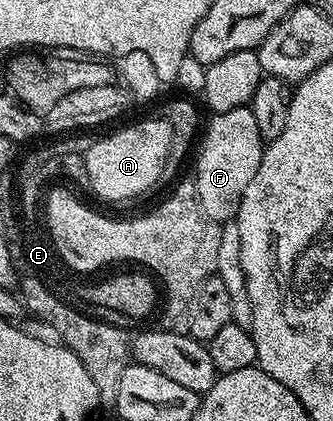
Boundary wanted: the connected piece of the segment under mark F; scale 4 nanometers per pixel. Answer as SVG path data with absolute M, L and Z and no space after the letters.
M250 105L242 106L241 108L233 108L233 112L221 112L220 114L211 114L209 120L211 123L206 126L202 131L201 140L203 143L199 146L199 155L195 158L195 182L193 181L193 189L195 196L199 200L199 209L203 211L203 215L212 222L218 222L220 224L232 221L238 215L239 205L241 204L241 196L245 196L245 188L249 188L249 180L253 180L253 176L257 176L257 168L261 168L261 156L265 149L265 143L261 132L257 132L257 120L253 117Z

